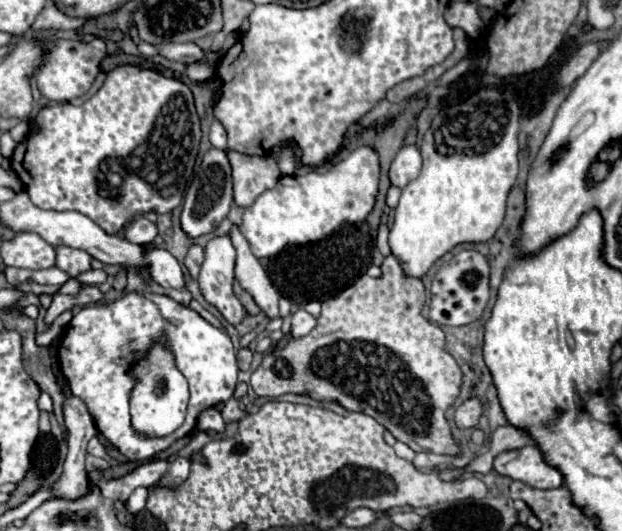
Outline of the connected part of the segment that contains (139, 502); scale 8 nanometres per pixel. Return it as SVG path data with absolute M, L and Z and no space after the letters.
M137 488L137 490L129 496L129 502L127 502L129 512L131 512L131 514L137 514L137 512L145 506L145 500L147 500L147 490L145 490L145 488Z

